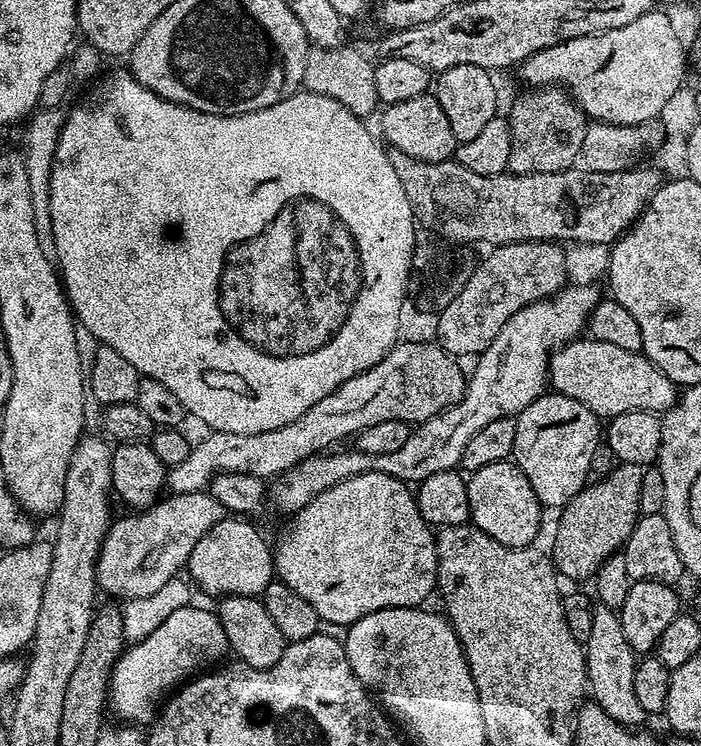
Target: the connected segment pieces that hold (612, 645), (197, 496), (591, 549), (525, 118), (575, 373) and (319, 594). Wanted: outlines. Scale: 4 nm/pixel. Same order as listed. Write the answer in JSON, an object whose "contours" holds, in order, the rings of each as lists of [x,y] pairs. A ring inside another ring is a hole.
{"contours":[[[[603,606],[596,608],[594,627],[590,630],[586,645],[586,659],[591,699],[599,708],[606,710],[614,722],[625,726],[640,726],[636,724],[646,720],[646,714],[634,694],[634,670],[638,656],[632,651],[630,642],[626,642],[626,634],[622,634],[622,622],[613,609]]],[[[208,491],[191,492],[190,494],[168,494],[158,500],[151,508],[137,511],[132,516],[113,519],[104,535],[100,547],[100,557],[96,560],[96,582],[101,593],[109,592],[109,597],[121,601],[134,598],[146,598],[146,594],[154,594],[166,582],[177,579],[187,565],[194,546],[198,546],[198,538],[206,534],[218,522],[226,518],[226,509]]],[[[617,463],[612,473],[602,478],[602,482],[585,484],[584,489],[564,505],[559,513],[556,541],[550,547],[550,555],[557,573],[565,581],[595,577],[598,569],[623,549],[641,517],[638,489],[642,486],[643,473],[644,468],[639,464]]],[[[536,86],[524,90],[506,112],[510,126],[510,162],[508,171],[522,174],[550,174],[573,167],[581,159],[589,119],[576,101],[559,86]]],[[[577,338],[564,344],[548,364],[551,387],[574,402],[582,402],[597,418],[611,418],[631,412],[663,414],[675,406],[678,386],[643,352],[622,350],[610,342]]],[[[378,472],[346,478],[346,482],[330,486],[330,490],[322,490],[289,520],[288,533],[274,544],[274,572],[294,594],[314,606],[321,620],[353,624],[378,610],[423,605],[424,599],[437,591],[436,537],[418,510],[413,489],[405,481]]]]}

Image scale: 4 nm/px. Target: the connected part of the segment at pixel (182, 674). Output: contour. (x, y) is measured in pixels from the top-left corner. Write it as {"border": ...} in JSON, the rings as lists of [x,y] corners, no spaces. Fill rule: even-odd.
{"border":[[[196,607],[174,610],[154,634],[125,647],[116,659],[110,679],[110,708],[124,719],[121,721],[132,726],[147,725],[155,720],[158,709],[177,685],[225,659],[224,652],[229,651],[228,639],[219,615]]]}

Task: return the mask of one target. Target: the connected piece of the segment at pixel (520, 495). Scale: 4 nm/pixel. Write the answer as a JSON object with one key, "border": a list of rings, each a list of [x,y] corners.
{"border":[[[511,459],[490,462],[490,466],[482,466],[482,470],[471,473],[467,482],[471,523],[490,534],[494,542],[502,542],[502,546],[527,548],[537,543],[542,505],[538,502],[538,494],[534,494],[534,486],[530,486],[517,464]]]}

